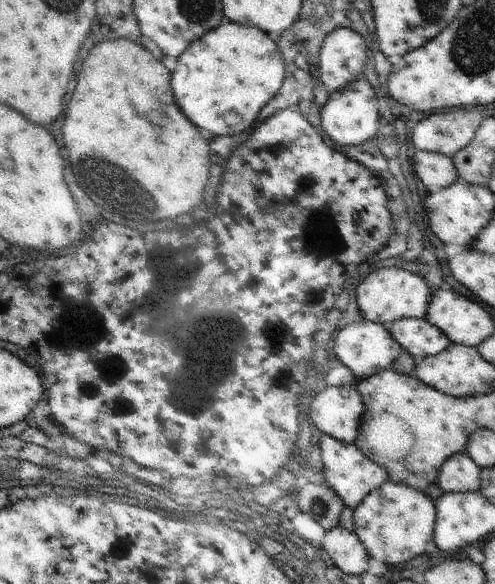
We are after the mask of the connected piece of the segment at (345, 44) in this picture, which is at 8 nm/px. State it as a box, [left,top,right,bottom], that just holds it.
[318,27,368,92]

